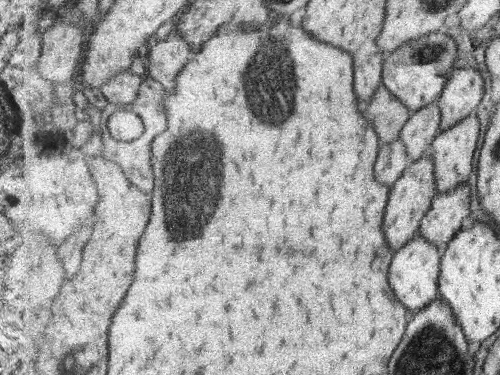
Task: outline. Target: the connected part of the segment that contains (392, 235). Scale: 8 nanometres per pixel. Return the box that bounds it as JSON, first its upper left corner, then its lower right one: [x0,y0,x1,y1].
[384,152,437,252]

